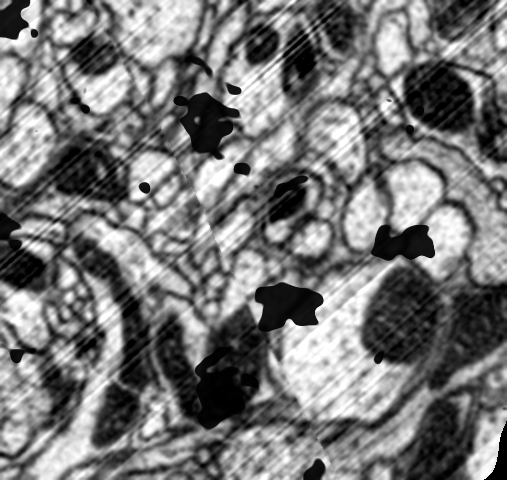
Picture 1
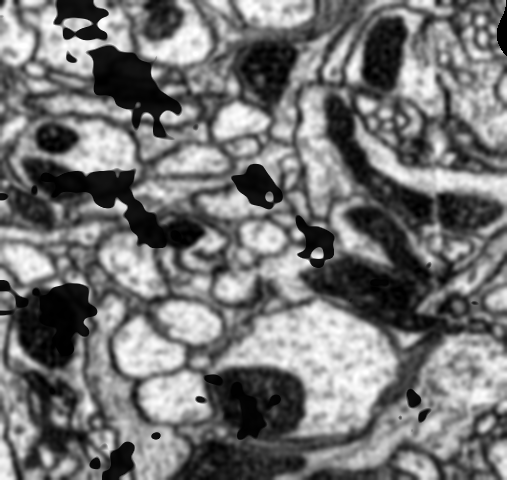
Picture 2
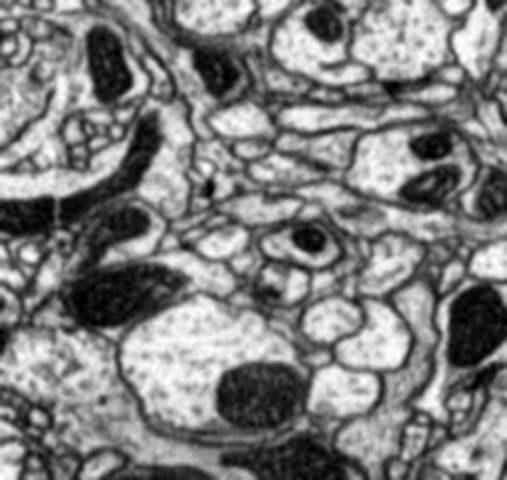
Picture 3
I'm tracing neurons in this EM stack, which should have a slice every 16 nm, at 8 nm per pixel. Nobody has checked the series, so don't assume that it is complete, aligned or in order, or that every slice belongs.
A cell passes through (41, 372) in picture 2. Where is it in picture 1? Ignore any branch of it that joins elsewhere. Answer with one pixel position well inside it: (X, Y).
(443, 102)

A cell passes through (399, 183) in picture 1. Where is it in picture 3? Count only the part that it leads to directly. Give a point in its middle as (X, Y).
(382, 344)

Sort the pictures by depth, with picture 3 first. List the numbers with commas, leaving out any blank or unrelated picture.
3, 2, 1

